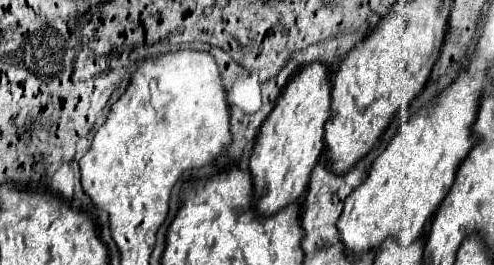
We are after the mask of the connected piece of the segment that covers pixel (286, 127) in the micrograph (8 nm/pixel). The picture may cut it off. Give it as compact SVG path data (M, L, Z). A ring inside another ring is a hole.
M313 62L297 72L283 88L273 112L263 122L251 154L251 180L253 180L253 208L259 214L275 214L289 204L295 204L315 168L325 144L323 126L331 110L331 80L329 70L321 62Z

